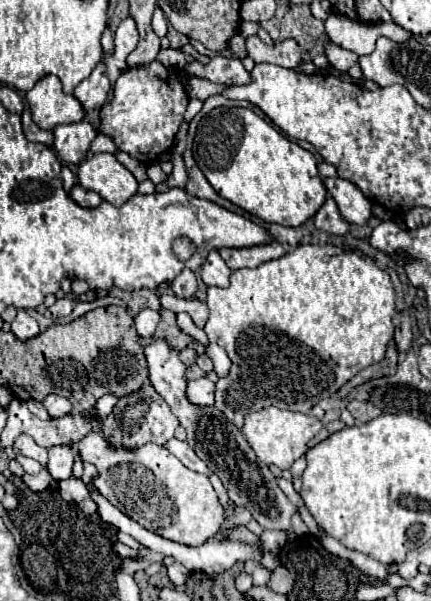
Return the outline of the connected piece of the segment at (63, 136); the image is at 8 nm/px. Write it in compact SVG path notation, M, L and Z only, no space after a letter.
M79 121L79 123L69 123L69 125L57 125L53 129L55 133L55 151L65 163L81 163L87 157L89 145L95 139L97 131L93 129L91 123Z

